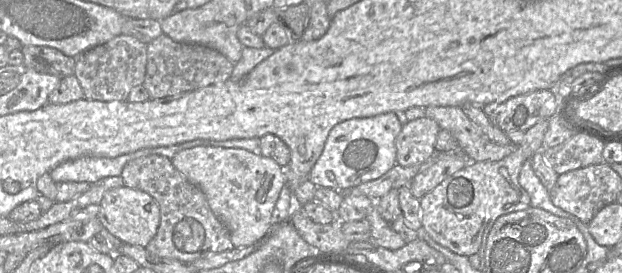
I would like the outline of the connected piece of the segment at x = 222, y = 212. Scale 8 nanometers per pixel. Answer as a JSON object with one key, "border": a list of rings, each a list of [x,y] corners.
{"border":[[[196,146],[179,151],[172,164],[206,196],[215,216],[228,228],[235,248],[262,241],[272,227],[271,216],[282,187],[285,170],[277,162],[242,148]]]}

